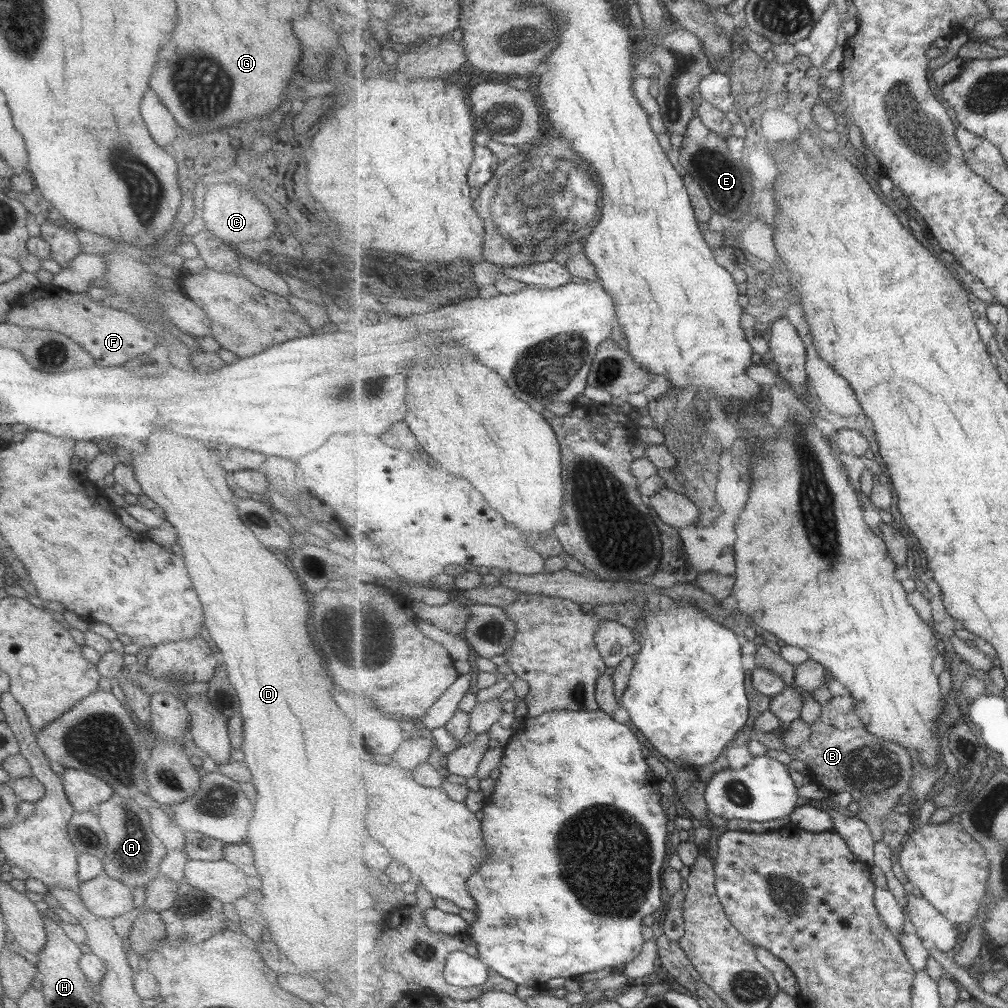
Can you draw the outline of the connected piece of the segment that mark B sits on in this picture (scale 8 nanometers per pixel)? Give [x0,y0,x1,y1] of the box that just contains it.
[752,696,913,843]

